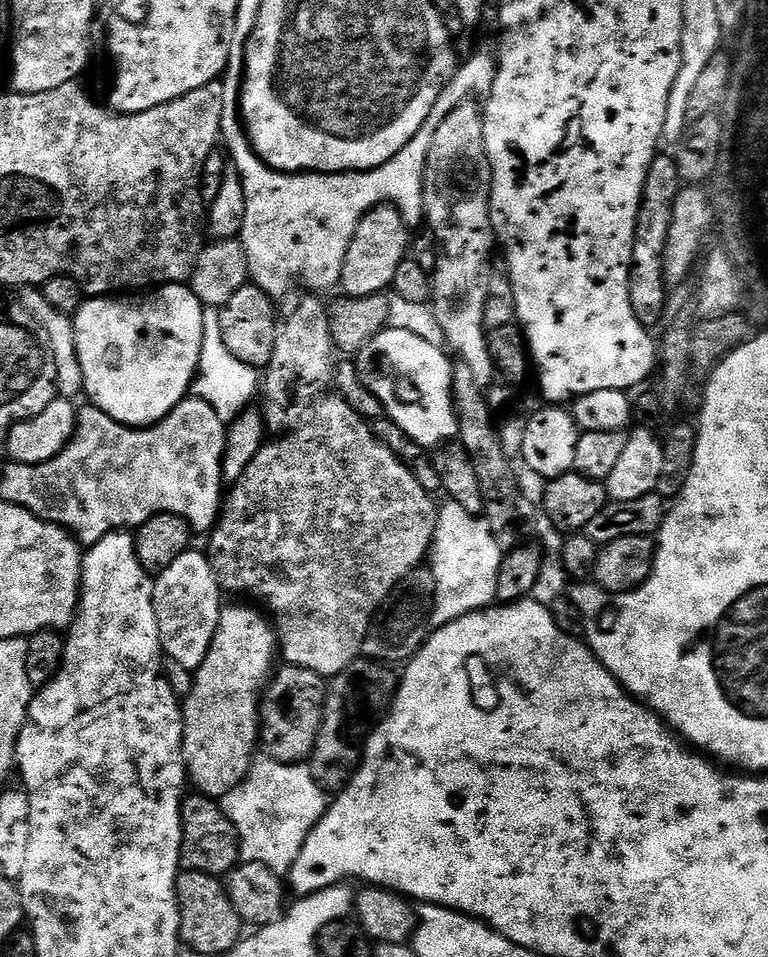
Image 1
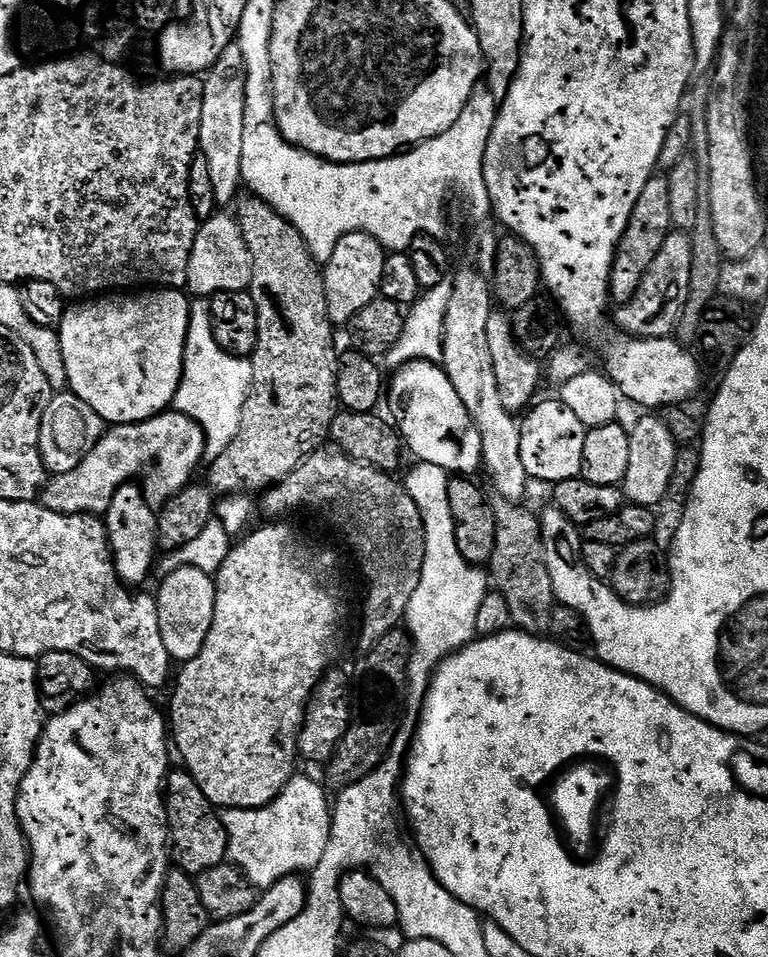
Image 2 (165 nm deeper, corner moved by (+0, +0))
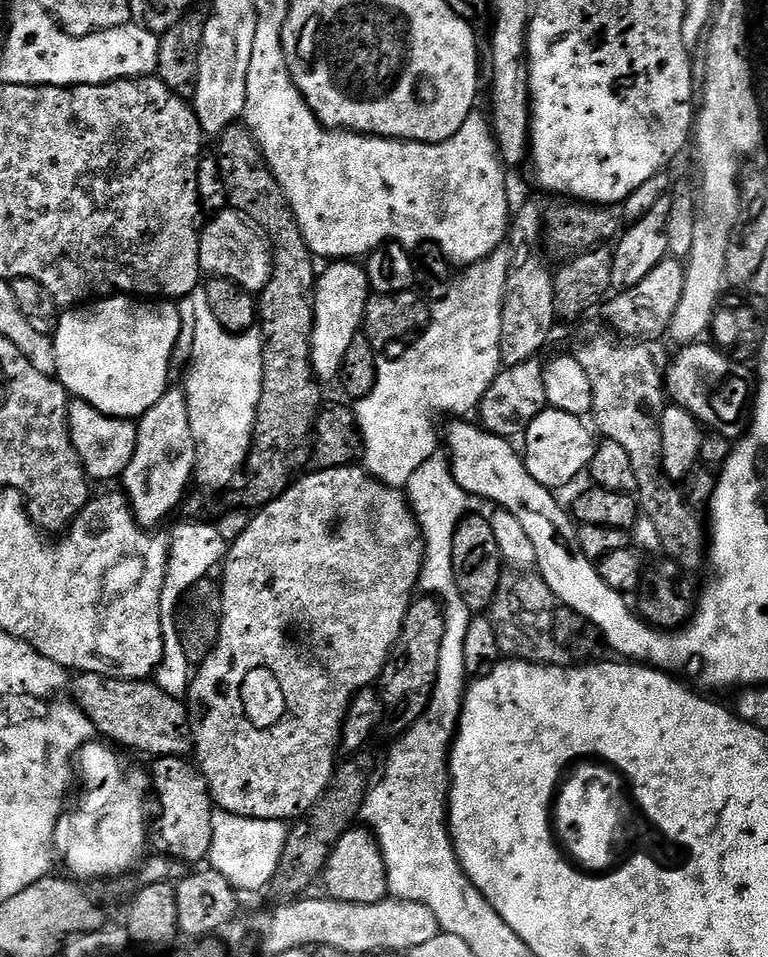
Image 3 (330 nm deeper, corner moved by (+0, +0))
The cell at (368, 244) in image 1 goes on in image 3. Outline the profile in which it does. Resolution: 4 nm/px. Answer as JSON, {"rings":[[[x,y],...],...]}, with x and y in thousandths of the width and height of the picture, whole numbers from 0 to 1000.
{"rings":[[[457,271],[440,272],[426,277],[427,281],[418,283],[411,289],[411,306],[408,307],[409,341],[404,353],[404,370],[406,386],[413,397],[436,398],[447,382],[447,375],[461,357],[470,350],[474,341],[474,325],[482,308],[479,285],[467,275]]]}

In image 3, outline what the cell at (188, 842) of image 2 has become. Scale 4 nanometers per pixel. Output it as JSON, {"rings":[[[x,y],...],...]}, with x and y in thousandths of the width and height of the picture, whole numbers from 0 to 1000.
{"rings":[[[211,790],[197,795],[195,823],[203,828],[203,836],[208,839],[208,854],[202,854],[195,865],[195,882],[210,894],[225,894],[247,905],[255,905],[259,899],[270,900],[276,893],[276,877],[279,876],[279,863],[276,862],[276,850],[279,841],[276,829],[271,825],[268,813],[260,808],[254,797],[246,796],[237,790]]]}

